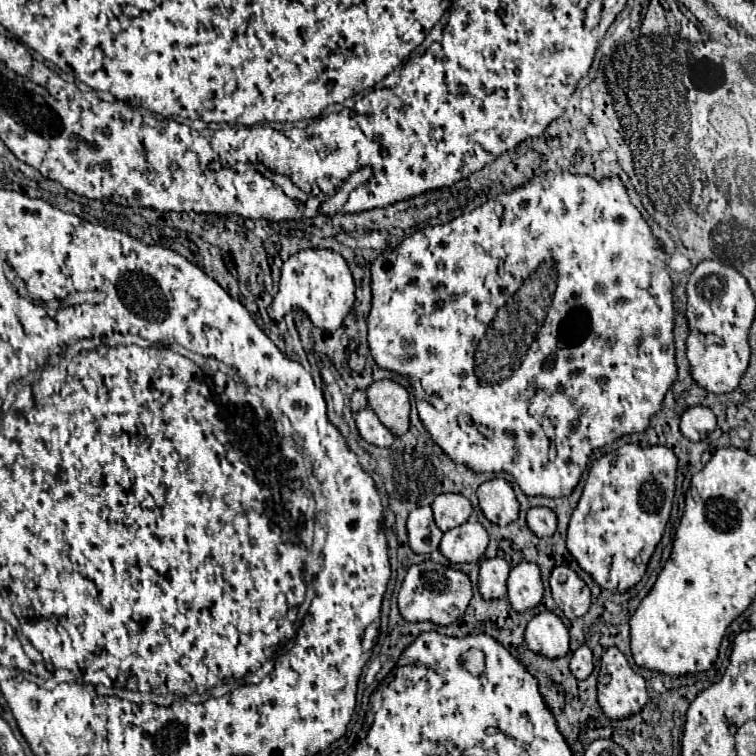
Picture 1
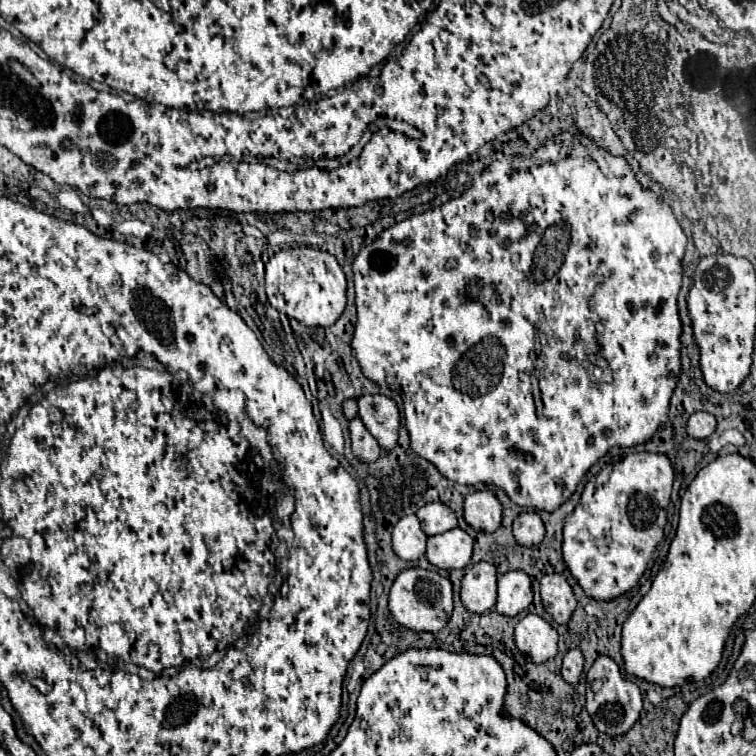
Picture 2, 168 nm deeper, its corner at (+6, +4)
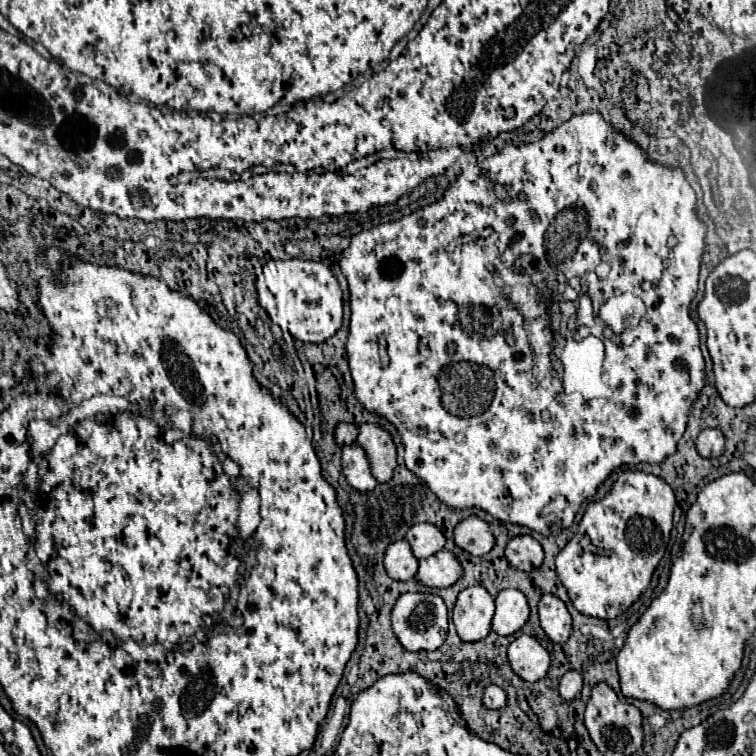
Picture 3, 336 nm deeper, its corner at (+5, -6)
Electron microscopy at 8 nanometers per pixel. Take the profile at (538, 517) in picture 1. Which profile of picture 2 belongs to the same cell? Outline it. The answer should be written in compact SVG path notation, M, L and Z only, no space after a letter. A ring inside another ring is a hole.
M523 511L513 521L513 533L521 545L539 545L545 537L545 525L541 521L541 515L537 511Z

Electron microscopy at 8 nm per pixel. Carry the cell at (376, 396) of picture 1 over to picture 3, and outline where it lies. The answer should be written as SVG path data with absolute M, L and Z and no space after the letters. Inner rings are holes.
M362 425L356 443L364 449L374 479L388 483L396 469L396 447L390 433L376 425Z

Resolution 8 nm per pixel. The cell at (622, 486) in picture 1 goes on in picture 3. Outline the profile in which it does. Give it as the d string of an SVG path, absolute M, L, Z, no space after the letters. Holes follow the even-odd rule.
M624 471L620 477L620 487L612 489L602 501L596 501L588 507L576 535L556 557L558 579L568 591L576 611L608 621L616 619L640 597L640 593L650 585L652 573L666 551L666 541L670 539L672 531L674 507L676 499L670 485L656 475L646 475L640 471Z

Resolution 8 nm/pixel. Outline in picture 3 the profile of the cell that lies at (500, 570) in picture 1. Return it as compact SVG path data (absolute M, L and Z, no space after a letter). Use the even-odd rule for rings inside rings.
M468 587L460 591L452 621L456 625L458 637L464 643L474 643L486 639L490 633L490 621L494 615L494 599L484 591L484 587Z

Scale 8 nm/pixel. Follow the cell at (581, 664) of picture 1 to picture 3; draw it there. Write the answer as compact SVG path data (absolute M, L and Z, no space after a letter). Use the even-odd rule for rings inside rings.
M568 671L562 679L560 679L560 697L566 701L572 701L580 689L582 689L582 677L578 671Z

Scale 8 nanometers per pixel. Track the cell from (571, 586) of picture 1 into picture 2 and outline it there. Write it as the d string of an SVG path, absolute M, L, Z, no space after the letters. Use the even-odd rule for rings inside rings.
M549 573L541 579L541 599L545 609L557 623L567 623L577 607L571 585L559 573Z

